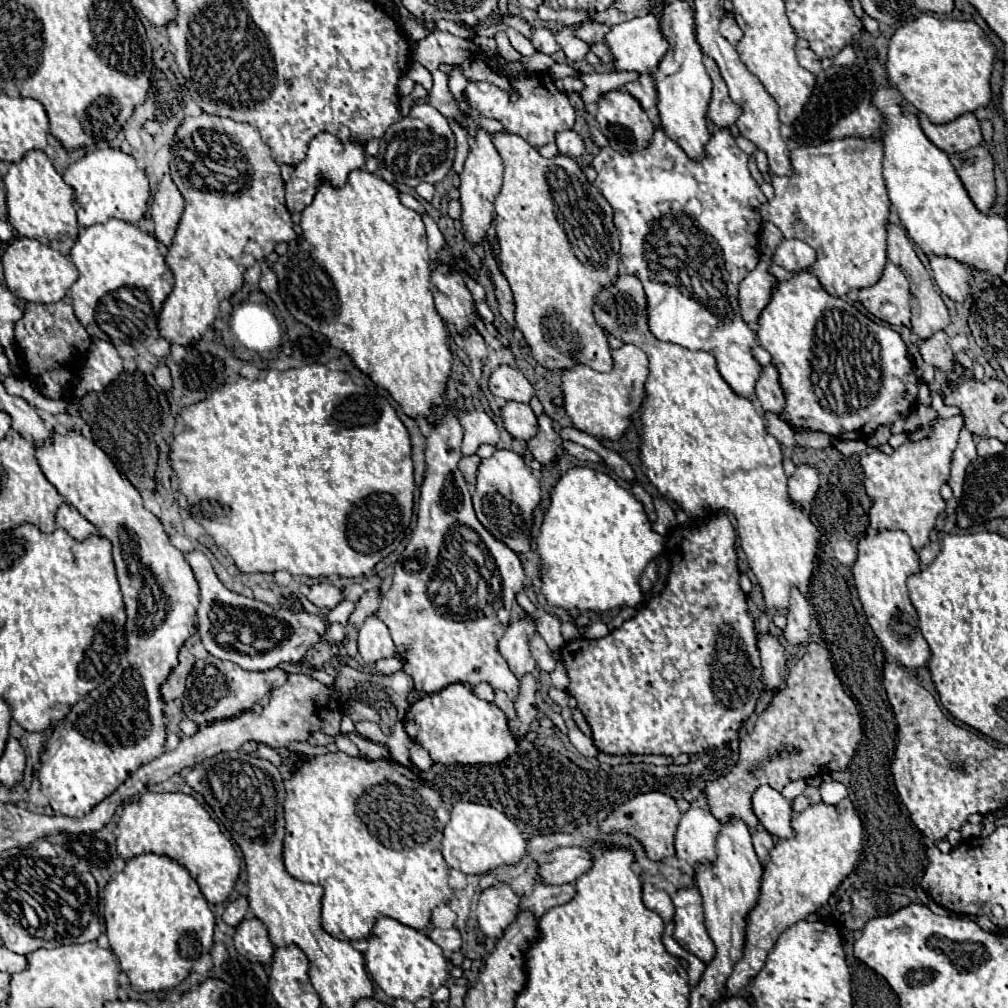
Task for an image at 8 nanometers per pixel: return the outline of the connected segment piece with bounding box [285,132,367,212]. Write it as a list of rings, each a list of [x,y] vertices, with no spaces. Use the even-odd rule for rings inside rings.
[[[329,132],[317,134],[317,138],[313,138],[313,142],[309,142],[309,150],[307,150],[305,160],[295,166],[291,180],[285,184],[285,200],[287,200],[289,212],[303,212],[303,208],[313,202],[317,186],[323,180],[331,182],[337,188],[345,186],[349,172],[365,166],[365,162],[367,162],[367,156],[365,156],[365,144],[363,142],[345,142],[343,144],[337,136],[333,136]]]

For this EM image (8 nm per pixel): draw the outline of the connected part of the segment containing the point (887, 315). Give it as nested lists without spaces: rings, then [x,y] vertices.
[[[887,262],[881,280],[869,288],[859,290],[859,302],[881,322],[893,326],[907,326],[911,316],[909,282],[899,266]]]

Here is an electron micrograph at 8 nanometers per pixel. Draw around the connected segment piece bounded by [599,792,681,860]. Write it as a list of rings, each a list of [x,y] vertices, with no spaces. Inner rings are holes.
[[[649,792],[649,794],[637,794],[637,798],[631,798],[629,802],[621,804],[613,814],[609,814],[601,822],[599,828],[603,834],[623,832],[623,834],[637,838],[643,844],[643,848],[651,860],[661,860],[665,856],[675,854],[673,838],[675,838],[675,830],[677,830],[679,820],[681,820],[681,812],[669,794]]]

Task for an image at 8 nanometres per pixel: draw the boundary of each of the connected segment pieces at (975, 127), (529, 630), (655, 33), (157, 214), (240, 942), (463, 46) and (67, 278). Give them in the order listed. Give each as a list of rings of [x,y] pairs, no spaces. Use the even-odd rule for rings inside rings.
[[[917,112],[917,118],[919,118],[919,124],[921,124],[925,136],[939,150],[943,150],[947,154],[965,152],[973,146],[983,144],[979,120],[975,118],[975,114],[963,114],[963,116],[959,116],[959,118],[955,118],[953,122],[947,122],[947,124],[933,124],[921,112]]]
[[[523,612],[519,622],[509,624],[507,632],[499,640],[499,650],[505,656],[505,660],[509,662],[511,670],[517,678],[535,670],[535,660],[529,650],[529,640],[533,638],[535,632],[537,632],[535,618],[527,612]]]
[[[647,14],[643,18],[633,18],[629,22],[613,26],[611,32],[605,36],[605,44],[611,48],[615,56],[617,70],[637,70],[637,72],[653,72],[669,50],[669,42],[661,32],[657,14]]]
[[[165,174],[153,194],[153,202],[151,202],[151,212],[153,212],[153,220],[155,220],[155,238],[169,246],[173,236],[175,236],[175,230],[177,230],[177,224],[179,224],[179,218],[183,214],[183,196],[181,192],[177,190],[177,186],[173,184],[171,176]]]
[[[247,918],[235,928],[235,950],[245,956],[249,962],[269,966],[273,962],[275,946],[269,940],[265,924],[257,918]]]
[[[435,30],[427,38],[417,42],[413,60],[417,60],[429,72],[433,72],[439,68],[439,64],[461,64],[475,52],[477,52],[477,46],[473,42],[457,38],[449,32]]]
[[[15,238],[7,246],[3,254],[3,268],[7,288],[17,298],[23,298],[27,302],[41,302],[41,304],[59,302],[63,296],[67,296],[69,288],[77,280],[77,268],[67,256],[31,238]]]

